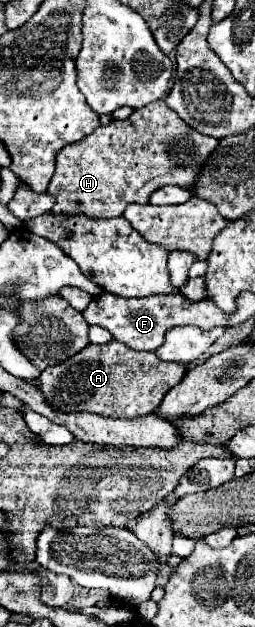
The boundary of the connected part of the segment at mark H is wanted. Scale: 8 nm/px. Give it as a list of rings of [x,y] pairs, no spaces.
[[[163,100],[151,102],[145,108],[133,110],[133,114],[125,120],[111,120],[107,126],[97,126],[97,130],[93,130],[79,142],[67,144],[57,154],[57,168],[47,188],[47,192],[57,198],[53,212],[55,214],[83,212],[91,218],[115,218],[115,216],[121,216],[125,206],[131,202],[147,204],[151,194],[163,186],[177,184],[185,190],[193,190],[203,164],[209,160],[217,144],[219,144],[217,138],[205,136],[193,130],[189,124],[185,124],[177,116],[177,112],[167,108]]]

